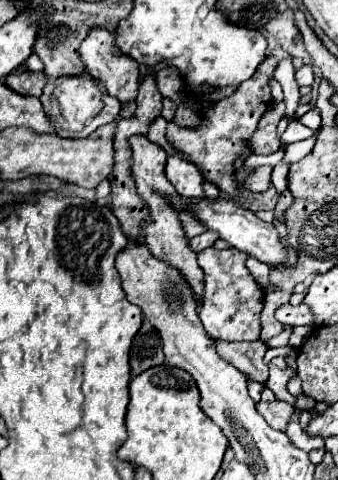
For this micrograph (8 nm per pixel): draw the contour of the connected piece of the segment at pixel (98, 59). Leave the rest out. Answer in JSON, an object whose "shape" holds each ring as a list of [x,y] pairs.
{"shape":[[[92,29],[80,45],[80,57],[88,73],[106,85],[108,95],[122,103],[136,101],[140,87],[140,65],[126,55],[112,55],[112,35],[104,29]]]}

